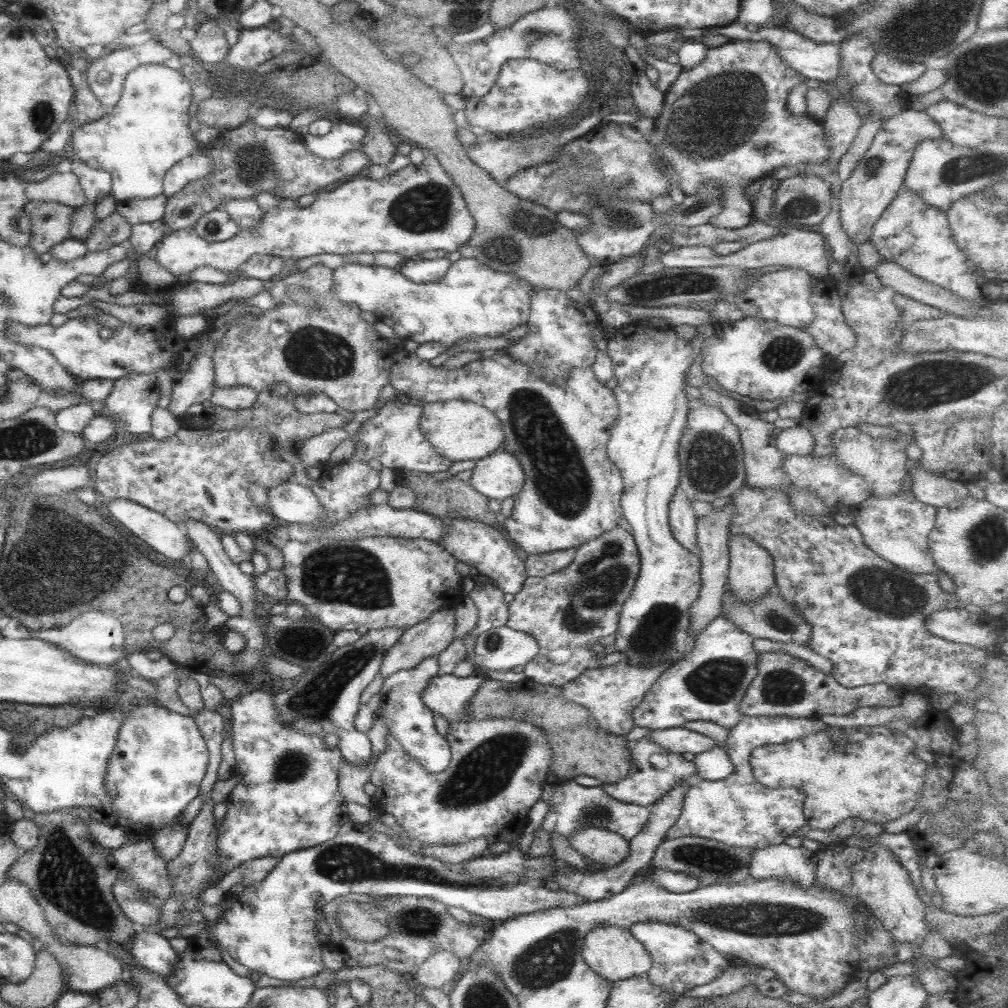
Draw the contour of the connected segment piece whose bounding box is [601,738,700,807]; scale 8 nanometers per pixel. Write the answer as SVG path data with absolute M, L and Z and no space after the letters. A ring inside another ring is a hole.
M641 738L631 744L631 767L628 775L615 784L602 784L601 790L605 791L611 798L625 804L635 804L642 807L652 805L658 798L661 798L669 789L682 784L682 782L691 781L691 784L699 782L700 778L696 773L696 768L692 761L687 761L679 754L671 754L668 751L659 749L655 743L651 743L649 738ZM662 753L667 760L667 766L655 769L649 764L649 756Z

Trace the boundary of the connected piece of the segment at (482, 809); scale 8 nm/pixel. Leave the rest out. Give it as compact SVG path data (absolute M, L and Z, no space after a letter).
M469 718L467 721L453 721L449 723L446 733L444 740L449 746L451 760L445 770L437 773L427 772L417 761L413 760L413 757L409 757L409 755L403 752L401 745L395 741L395 738L387 734L385 738L385 749L377 755L377 759L375 759L376 761L373 763L369 772L368 781L375 786L375 791L370 796L369 806L375 810L378 815L383 812L391 814L397 826L400 826L401 830L403 830L410 839L415 838L415 840L421 843L432 845L456 845L467 842L467 840L484 836L487 837L488 844L494 842L506 842L508 845L511 843L516 844L519 833L524 827L529 807L532 807L540 798L540 794L542 793L541 784L544 780L544 776L548 772L548 766L552 763L552 754L549 748L547 748L547 740L544 732L531 723L515 719L500 718L477 720Z

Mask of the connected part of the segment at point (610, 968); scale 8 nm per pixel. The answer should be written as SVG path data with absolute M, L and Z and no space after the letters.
M599 926L584 935L580 950L583 962L603 980L613 982L646 974L651 959L648 952L637 942L628 929L616 926Z

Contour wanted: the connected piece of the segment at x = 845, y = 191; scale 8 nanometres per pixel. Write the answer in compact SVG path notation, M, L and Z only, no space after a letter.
M909 107L883 121L879 132L870 143L870 148L867 148L849 178L842 180L837 194L834 194L842 231L845 231L852 243L857 246L858 243L868 240L873 223L902 188L913 147L923 140L941 137L939 125L935 124L929 115Z

